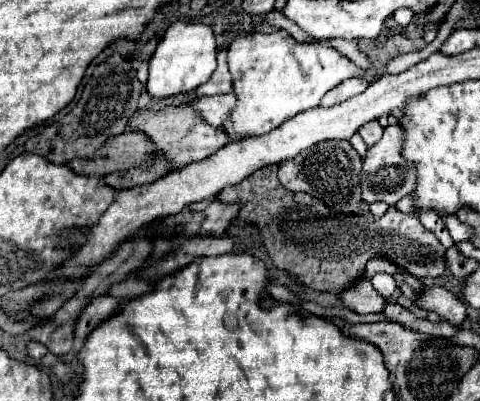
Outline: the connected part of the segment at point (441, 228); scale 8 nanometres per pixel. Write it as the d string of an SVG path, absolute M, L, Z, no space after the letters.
M423 211L423 213L419 213L419 219L423 221L423 225L425 225L431 233L435 233L435 235L439 237L439 241L443 241L443 245L445 245L447 249L455 243L455 241L451 239L451 235L449 235L449 231L447 231L443 219L441 219L437 213L433 213L433 211Z

